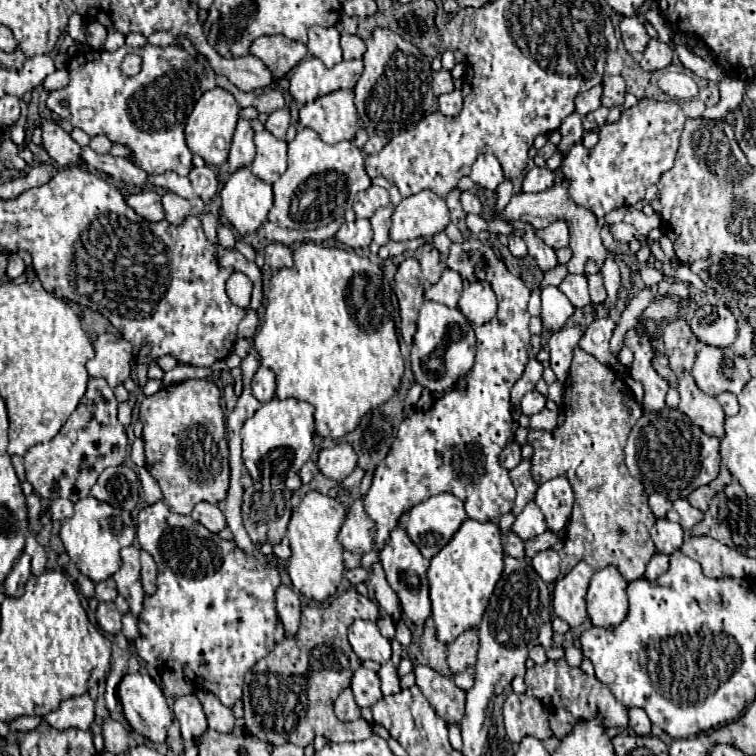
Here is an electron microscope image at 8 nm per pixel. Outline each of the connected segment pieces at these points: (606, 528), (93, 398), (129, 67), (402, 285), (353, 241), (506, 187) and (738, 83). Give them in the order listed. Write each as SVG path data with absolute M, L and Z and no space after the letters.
M575 349L575 357L569 369L569 377L565 381L565 393L563 393L563 405L565 405L565 421L559 429L553 432L529 431L529 443L533 445L534 453L531 463L533 479L541 485L557 475L565 475L573 487L575 493L575 505L571 523L565 529L563 537L563 549L561 555L561 575L567 575L575 563L585 561L593 569L603 569L605 565L615 565L621 575L627 581L641 579L645 575L645 567L655 553L653 541L649 537L649 529L655 525L655 515L647 505L647 493L641 487L641 481L631 477L625 467L625 443L629 437L629 431L633 423L643 415L641 405L633 399L633 393L625 385L619 373L615 373L611 367L599 363L593 355Z
M89 379L87 393L77 405L77 409L71 413L67 423L61 427L61 431L47 443L33 445L25 453L25 471L27 471L27 481L33 485L33 491L45 499L55 499L55 497L67 497L73 503L79 499L85 499L101 475L101 471L109 465L121 465L127 457L127 433L125 427L117 421L117 399L111 391L111 387L105 383L105 379Z
M127 55L121 63L121 71L123 71L123 75L129 75L129 77L137 75L137 71L141 71L141 57L139 55Z
M405 259L395 275L395 295L399 299L401 315L401 335L407 345L411 345L415 335L417 313L423 303L423 279L417 259Z
M355 219L353 225L343 223L335 237L351 249L369 249L373 241L373 229L369 227L369 219Z
M503 181L503 183L499 185L499 189L497 189L497 203L495 203L495 207L491 209L495 217L501 213L501 207L505 207L505 203L509 203L511 195L513 195L513 185L511 185L511 181Z
M725 77L719 83L719 89L721 89L721 101L715 107L705 109L703 117L707 117L707 119L721 119L725 113L737 109L741 105L745 91L747 91L747 83L741 79Z

